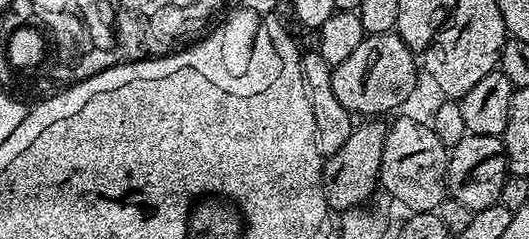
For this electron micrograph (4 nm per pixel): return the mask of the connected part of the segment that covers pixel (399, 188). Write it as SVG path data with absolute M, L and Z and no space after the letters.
M402 114L396 115L395 118L395 121L390 121L387 129L383 165L379 171L379 184L397 203L404 204L408 213L434 212L447 196L448 145L443 144L441 138L437 138L437 134L432 130L430 124L415 122L412 118Z

